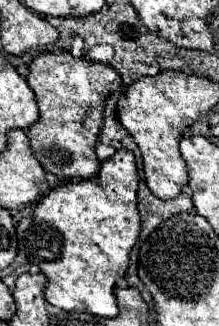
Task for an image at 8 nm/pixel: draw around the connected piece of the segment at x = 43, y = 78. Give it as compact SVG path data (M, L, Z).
M49 51L31 59L25 79L39 107L39 119L29 127L27 137L43 169L59 179L95 177L99 169L95 143L99 139L105 97L121 87L117 71L109 65L87 61L85 57L75 59L69 51Z

